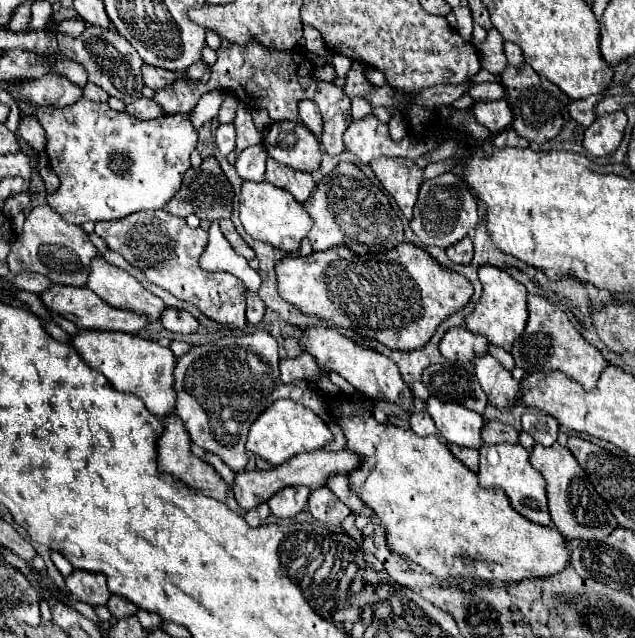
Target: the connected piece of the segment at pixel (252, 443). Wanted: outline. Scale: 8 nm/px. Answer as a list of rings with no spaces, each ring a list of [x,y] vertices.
[[[278,400],[268,410],[264,410],[258,416],[258,420],[250,426],[246,448],[250,454],[256,454],[256,456],[268,460],[272,466],[276,466],[300,452],[320,450],[326,444],[330,444],[332,440],[334,440],[334,436],[328,430],[328,426],[310,408],[306,408],[294,400]]]

